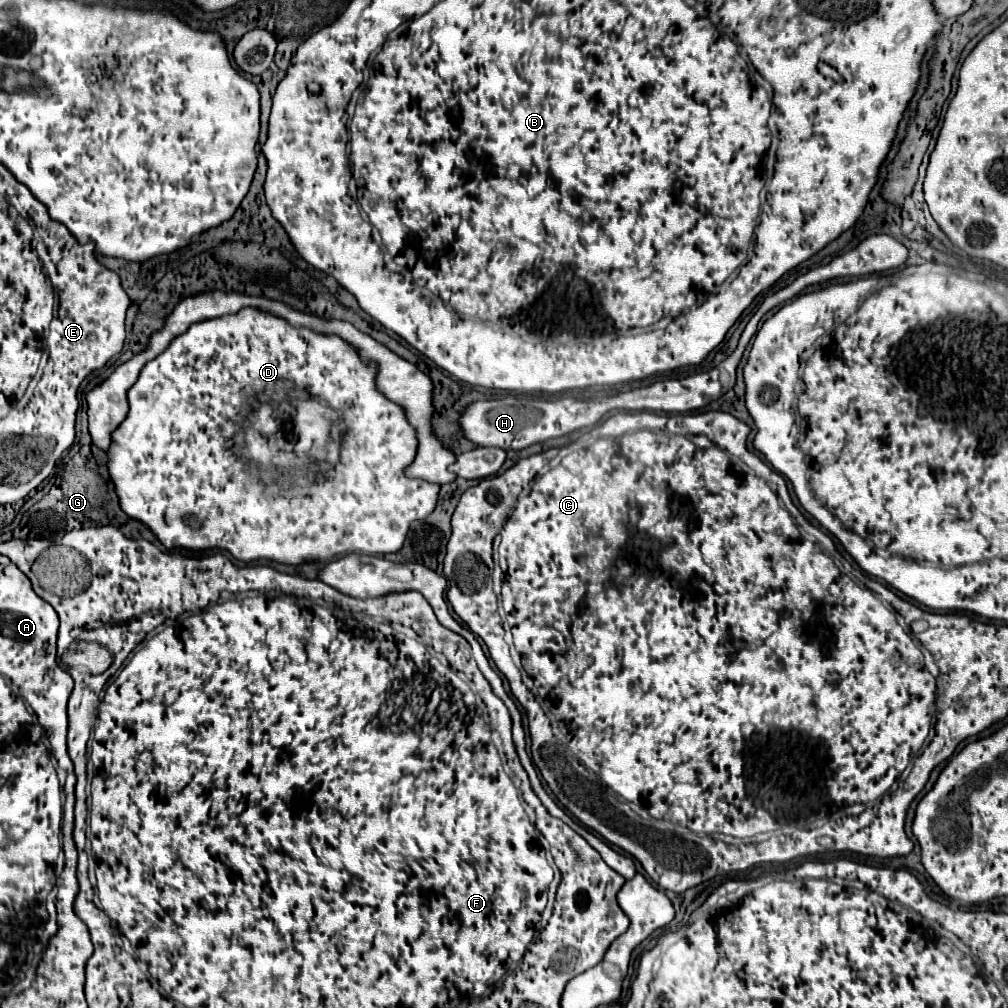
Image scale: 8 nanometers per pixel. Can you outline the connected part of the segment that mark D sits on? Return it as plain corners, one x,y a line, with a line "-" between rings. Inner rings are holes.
246,307
234,315
228,315
228,317
216,317
216,319
208,319
202,323
194,323
184,335
176,337
160,357
146,363
138,381
128,391
128,403
130,403
128,417
114,431
114,435
112,435
114,443
108,451
110,477
116,485
116,493
120,497
120,505
122,505
124,513
128,513
128,517
138,519
144,525
148,525
154,531
154,535
160,539
160,543
170,551
178,549
178,547
192,549
192,551
224,549
224,551
232,553
232,557
236,557
238,561
244,561
244,563
258,561
258,559
270,559
270,561
278,561
278,563
286,563
286,565
300,565
300,563
312,561
312,559
330,561
336,555
346,555
346,553
382,553
384,555
384,553
398,551
404,545
410,523
424,519
436,507
440,487
434,483
428,483
422,479
410,479
404,475
404,467
416,457
416,447
418,447
416,433
410,427
410,423
406,421
402,407
388,401
384,395
380,395
376,391
376,365
374,367
362,365
356,349
352,345
340,341
340,337
332,337
332,335
324,337
310,329
296,329
270,313
262,313
258,309
-
244,403
248,403
250,409
256,403
254,411
250,411
252,417
242,413
-
246,419
250,419
250,425
244,427
244,449
240,451
244,459
240,459
234,451
240,447
240,441
236,443
234,437
240,431
240,427
246,423
-
260,477
266,483
276,479
280,485
290,485
290,487
282,491
276,483
264,485
260,481

